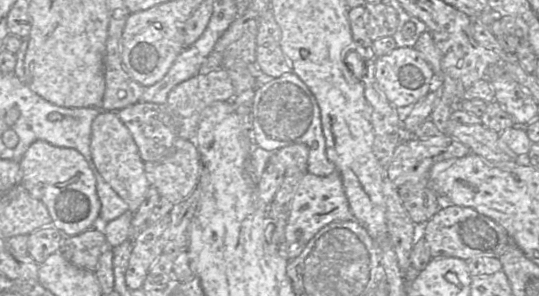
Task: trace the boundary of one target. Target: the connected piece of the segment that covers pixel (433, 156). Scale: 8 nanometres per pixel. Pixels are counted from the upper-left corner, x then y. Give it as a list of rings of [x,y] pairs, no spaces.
[[[445,133],[427,139],[406,139],[396,147],[386,175],[398,187],[405,183],[429,186],[430,170],[436,163],[471,152],[469,146]]]

